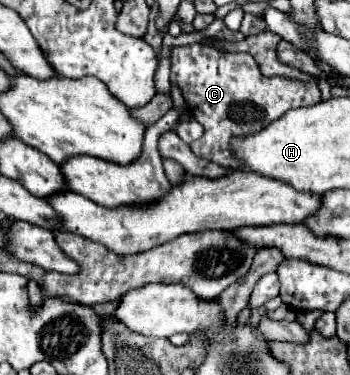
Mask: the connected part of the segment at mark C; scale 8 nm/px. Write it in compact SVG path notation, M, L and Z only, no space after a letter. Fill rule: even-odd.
M200 43L170 49L170 81L180 87L188 111L204 127L204 135L190 143L190 149L212 163L222 167L234 167L228 141L232 135L248 135L270 125L282 113L308 107L320 101L320 89L316 85L304 85L286 77L266 77L258 69L258 63L250 53L242 51L218 51Z

